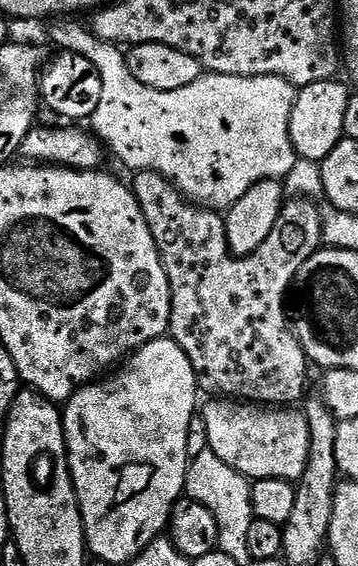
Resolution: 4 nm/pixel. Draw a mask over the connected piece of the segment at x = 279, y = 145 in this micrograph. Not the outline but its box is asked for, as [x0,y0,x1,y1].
[46,16,297,212]

